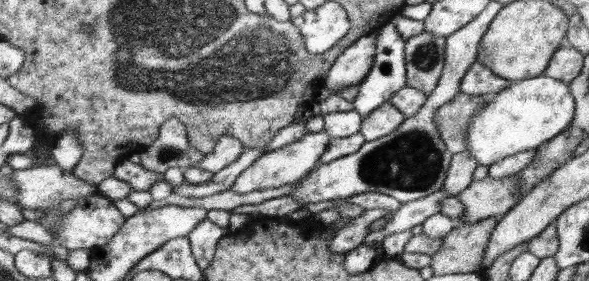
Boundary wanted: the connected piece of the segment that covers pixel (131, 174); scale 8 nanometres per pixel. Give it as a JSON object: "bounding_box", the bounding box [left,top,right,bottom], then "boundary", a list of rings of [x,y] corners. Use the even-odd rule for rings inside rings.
{"bounding_box":[114,157,164,192],"boundary":[[[134,157],[124,158],[116,164],[114,178],[130,184],[132,189],[137,192],[150,191],[153,185],[164,181],[163,173],[144,168],[136,162]]]}

